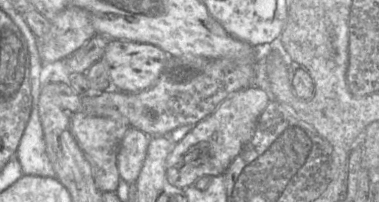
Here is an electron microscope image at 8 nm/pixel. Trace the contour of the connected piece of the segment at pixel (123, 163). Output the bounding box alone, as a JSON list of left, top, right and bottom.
[117,127,150,184]

